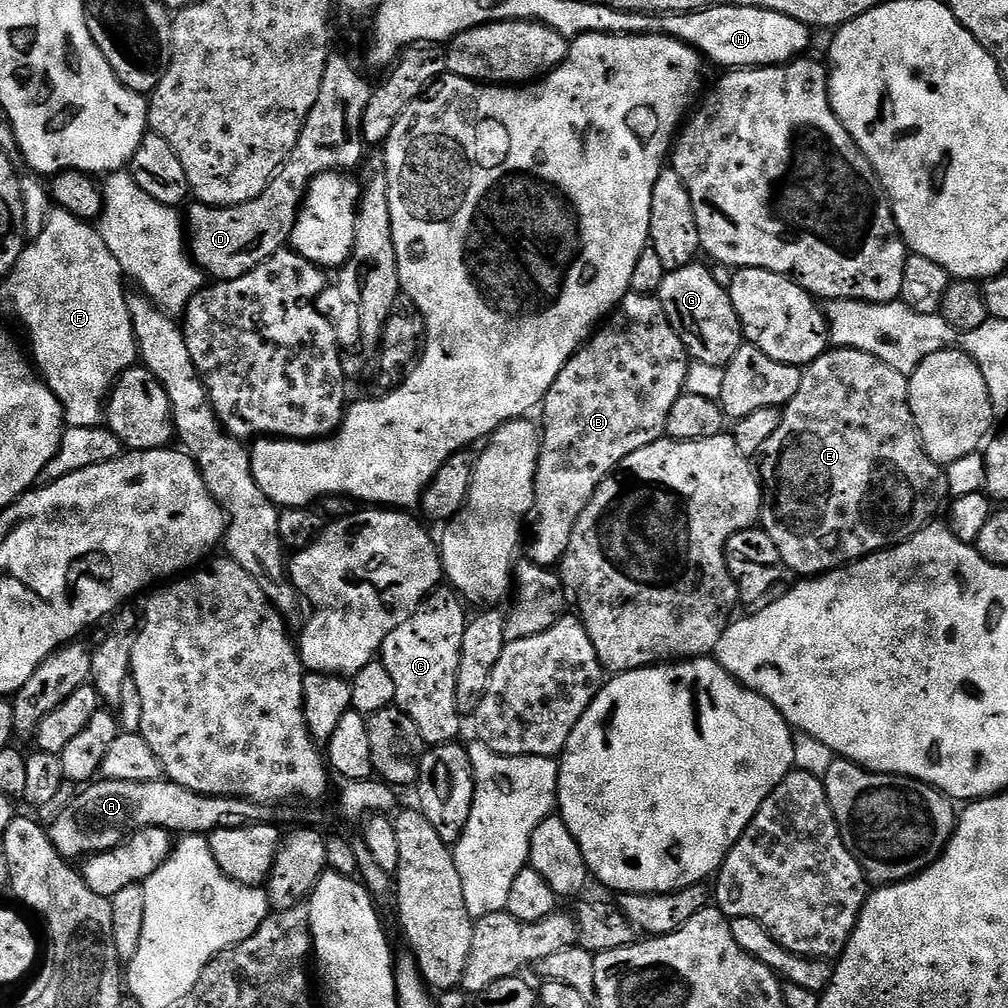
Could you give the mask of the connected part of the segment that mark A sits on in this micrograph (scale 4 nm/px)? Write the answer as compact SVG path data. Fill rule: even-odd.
M100 778L89 783L81 792L84 793L77 798L76 805L66 809L48 828L48 837L54 842L58 854L62 854L69 862L117 848L143 828L165 828L173 834L207 834L219 828L245 828L248 824L270 824L277 819L277 809L267 804L256 804L253 800L239 800L233 796L198 794L194 790L186 790L186 786L178 786L167 778L150 782L118 782Z

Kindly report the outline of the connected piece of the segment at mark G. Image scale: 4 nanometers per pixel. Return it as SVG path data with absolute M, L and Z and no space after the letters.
M693 262L673 272L665 272L658 299L662 302L662 310L666 310L666 318L670 318L670 326L674 326L678 338L682 338L693 361L724 368L745 343L728 290L714 282L711 267L703 268L700 262Z

